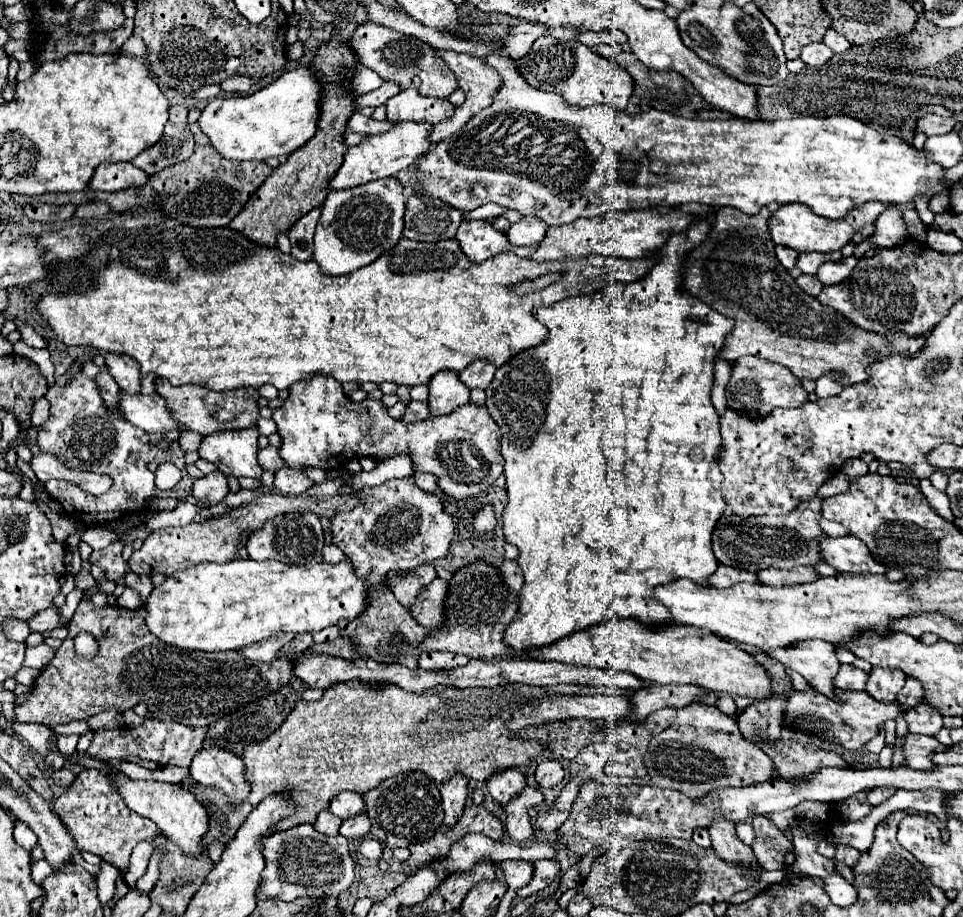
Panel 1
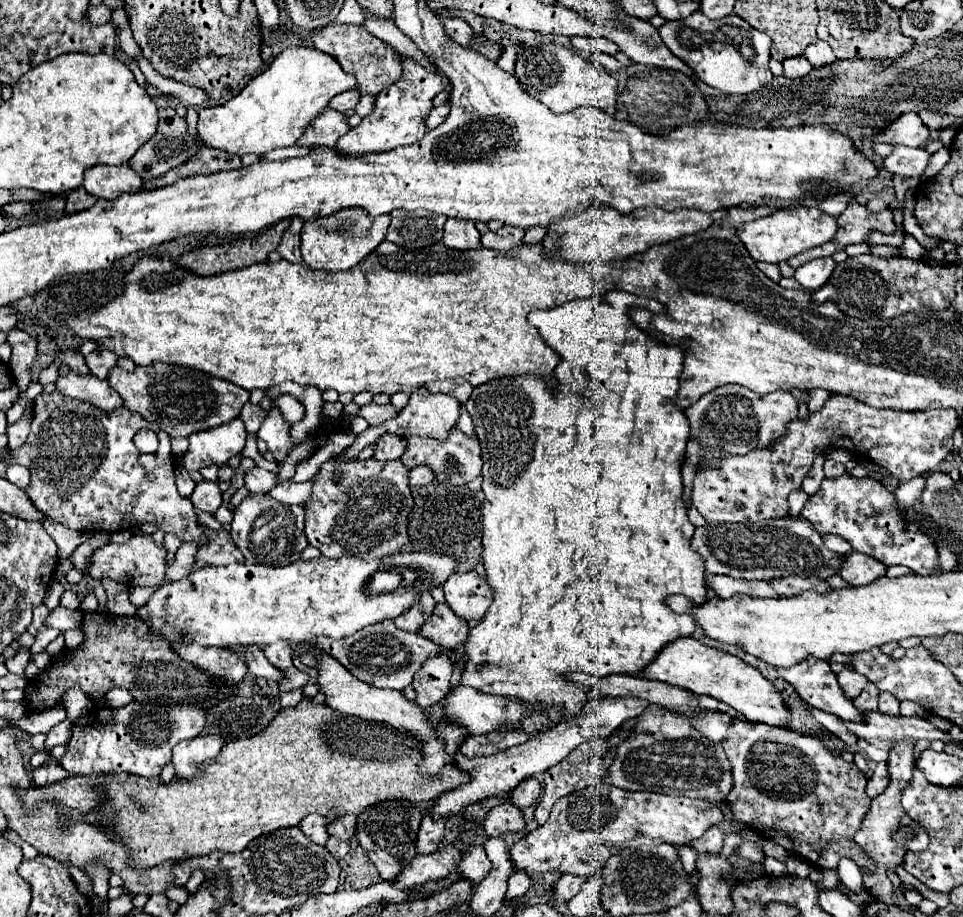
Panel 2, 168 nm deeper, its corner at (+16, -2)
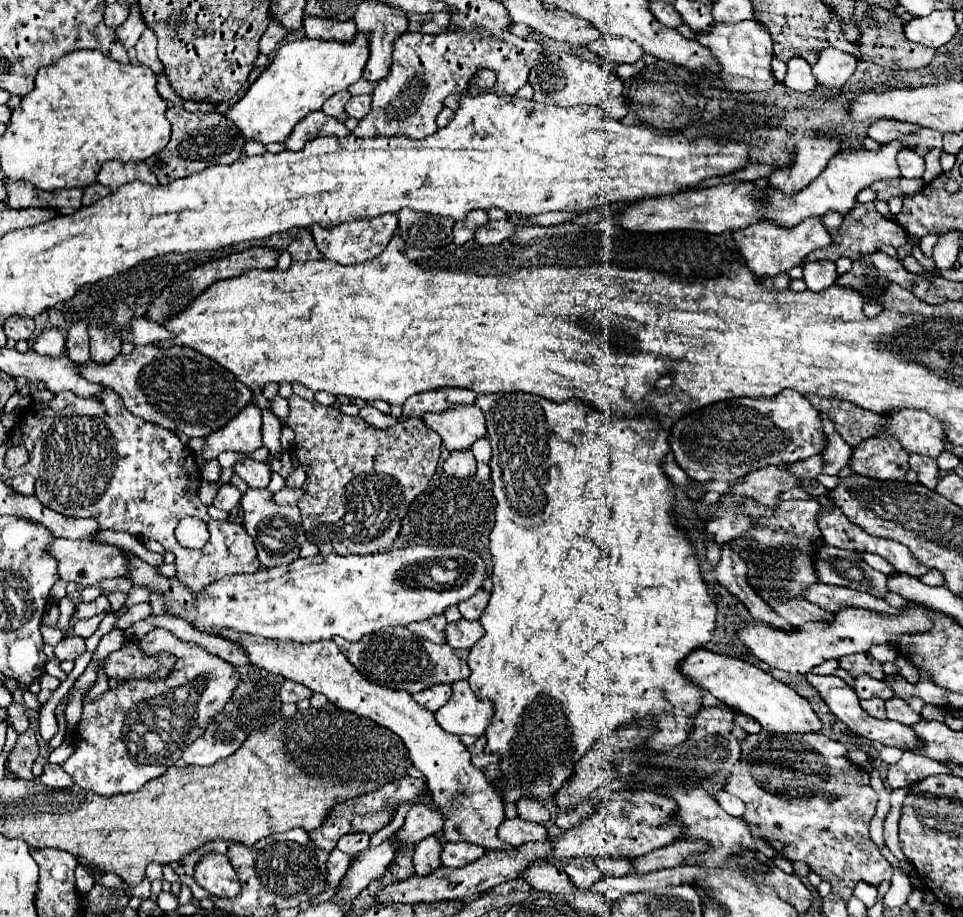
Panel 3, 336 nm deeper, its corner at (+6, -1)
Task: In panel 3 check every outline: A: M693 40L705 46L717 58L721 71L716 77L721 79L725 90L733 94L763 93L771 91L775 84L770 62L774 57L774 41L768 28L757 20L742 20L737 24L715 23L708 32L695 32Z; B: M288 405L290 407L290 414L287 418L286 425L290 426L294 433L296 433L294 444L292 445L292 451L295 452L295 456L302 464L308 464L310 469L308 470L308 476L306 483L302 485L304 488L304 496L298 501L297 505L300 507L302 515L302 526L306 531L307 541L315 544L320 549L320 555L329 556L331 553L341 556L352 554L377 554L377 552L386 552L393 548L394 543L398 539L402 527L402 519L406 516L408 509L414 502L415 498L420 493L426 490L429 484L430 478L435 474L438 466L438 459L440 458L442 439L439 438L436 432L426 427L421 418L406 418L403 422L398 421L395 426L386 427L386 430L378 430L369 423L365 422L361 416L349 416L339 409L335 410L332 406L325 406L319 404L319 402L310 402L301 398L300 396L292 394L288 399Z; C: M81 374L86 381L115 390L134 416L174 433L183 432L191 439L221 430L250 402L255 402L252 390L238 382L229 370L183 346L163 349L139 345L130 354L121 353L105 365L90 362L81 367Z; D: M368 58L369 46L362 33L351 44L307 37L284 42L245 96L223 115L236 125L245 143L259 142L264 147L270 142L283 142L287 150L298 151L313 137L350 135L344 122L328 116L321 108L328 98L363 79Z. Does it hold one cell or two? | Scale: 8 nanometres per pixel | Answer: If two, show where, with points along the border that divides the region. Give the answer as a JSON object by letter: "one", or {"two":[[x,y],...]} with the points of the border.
{"A":"one","B":"one","C":"one","D":{"two":[[320,110],[315,109],[308,113],[291,130],[285,139],[285,143]]}}

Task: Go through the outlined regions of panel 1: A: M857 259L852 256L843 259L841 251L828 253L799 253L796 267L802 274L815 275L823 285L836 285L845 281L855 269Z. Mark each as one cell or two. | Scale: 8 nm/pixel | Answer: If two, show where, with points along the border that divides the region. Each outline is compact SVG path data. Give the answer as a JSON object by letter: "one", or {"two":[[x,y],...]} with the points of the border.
{"A":{"two":[[843,260],[827,260],[816,270],[816,275]]}}

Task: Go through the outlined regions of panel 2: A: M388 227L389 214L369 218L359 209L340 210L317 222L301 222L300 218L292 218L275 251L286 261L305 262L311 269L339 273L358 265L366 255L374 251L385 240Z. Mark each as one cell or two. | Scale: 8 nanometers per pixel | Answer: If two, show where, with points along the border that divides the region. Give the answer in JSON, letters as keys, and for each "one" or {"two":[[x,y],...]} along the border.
{"A":{"two":[[304,222],[299,231],[300,253],[303,261]]}}

